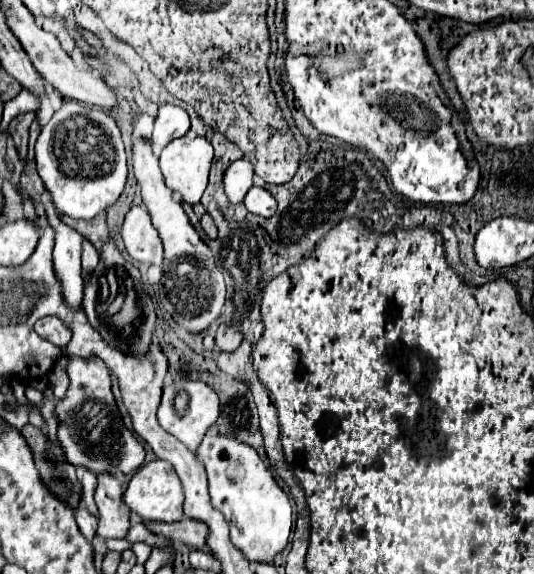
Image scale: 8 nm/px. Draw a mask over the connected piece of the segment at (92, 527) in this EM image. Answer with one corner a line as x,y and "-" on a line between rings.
78,508
78,510
76,510
76,522
78,522
80,532
82,532
88,540
92,540
94,534
96,534
96,518
90,516
86,508

